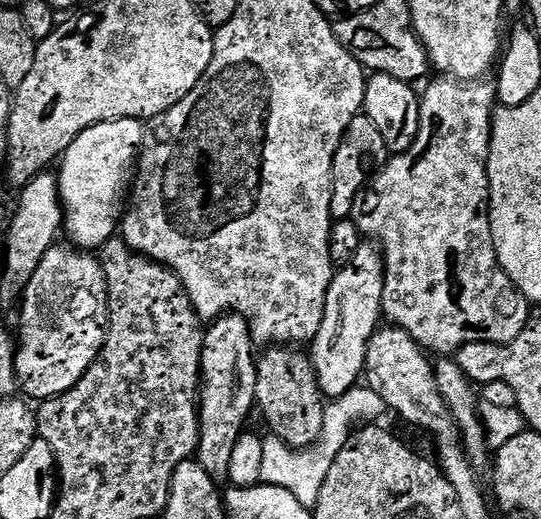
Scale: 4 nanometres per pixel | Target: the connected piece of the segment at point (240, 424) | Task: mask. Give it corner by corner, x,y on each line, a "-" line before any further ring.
228,312
209,322
202,335
200,355
202,379
198,390
198,451
196,460
215,483
229,482
228,467
236,439
247,428
246,420
256,409
258,363
256,346
246,320
238,313

